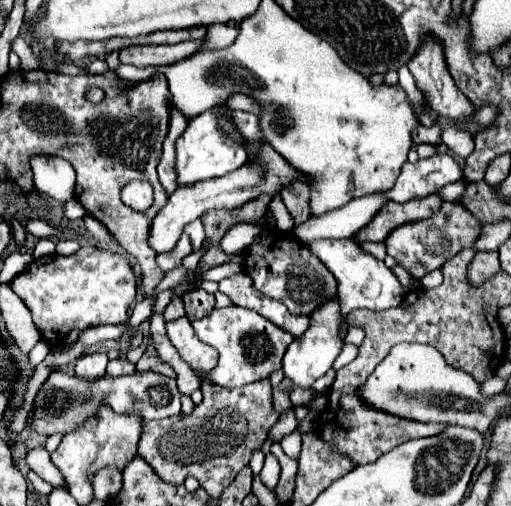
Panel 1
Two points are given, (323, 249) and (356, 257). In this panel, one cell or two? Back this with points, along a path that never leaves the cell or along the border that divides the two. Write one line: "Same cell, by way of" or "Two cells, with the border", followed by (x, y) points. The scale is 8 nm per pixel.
Same cell, by way of (340, 252)

